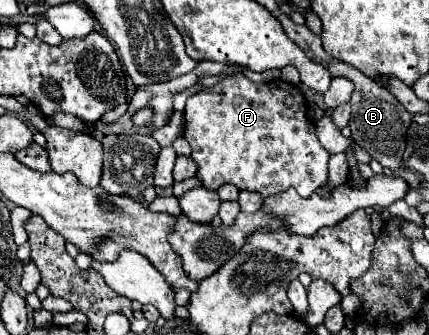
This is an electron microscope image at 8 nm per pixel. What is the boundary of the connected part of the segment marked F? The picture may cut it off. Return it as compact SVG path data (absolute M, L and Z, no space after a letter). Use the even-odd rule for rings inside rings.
M243 74L229 76L223 82L187 98L183 136L191 144L191 158L197 162L197 178L207 190L235 184L241 190L259 192L263 200L267 200L271 196L279 196L287 188L295 188L299 196L307 198L311 192L327 184L329 152L319 144L315 128L307 118L307 100L295 84L287 84L283 80L255 84Z

